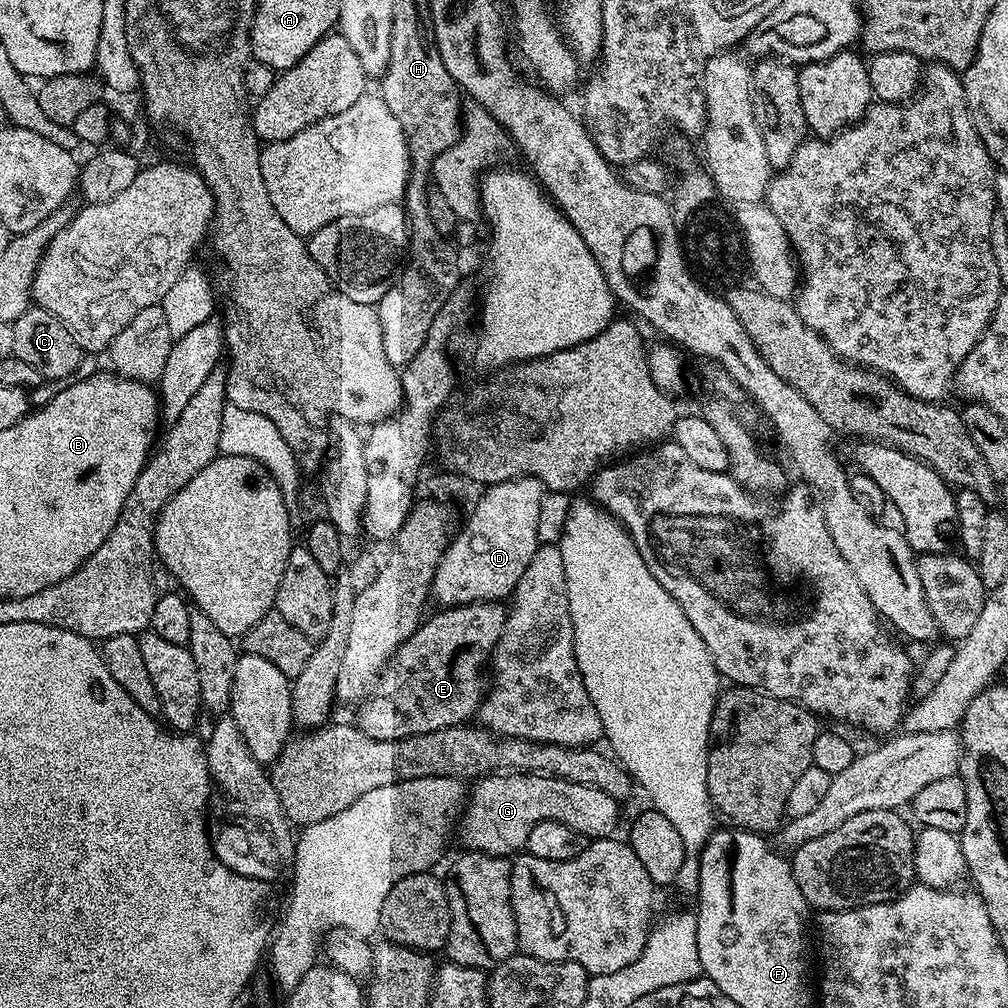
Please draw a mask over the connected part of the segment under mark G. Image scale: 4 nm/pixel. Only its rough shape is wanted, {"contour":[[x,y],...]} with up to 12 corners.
{"contour":[[539,772],[477,779],[459,817],[468,850],[507,856],[538,822],[608,838],[610,794]]}

